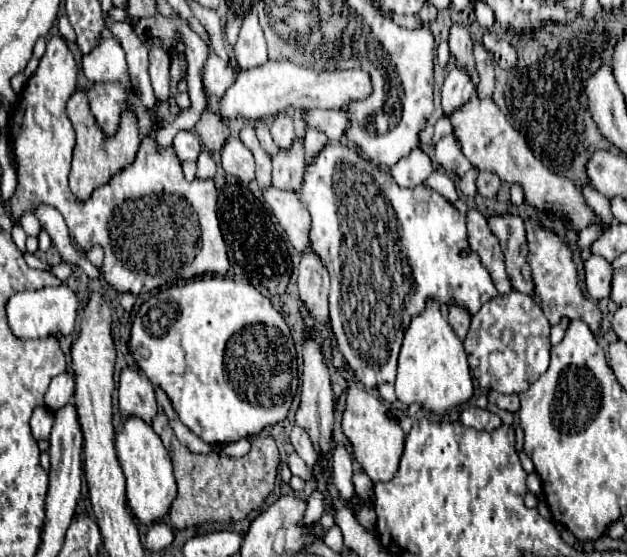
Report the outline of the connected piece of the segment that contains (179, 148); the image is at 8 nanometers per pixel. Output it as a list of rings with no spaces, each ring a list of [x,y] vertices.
[[[182,131],[184,139],[180,141],[180,135],[176,137],[176,143],[174,143],[174,149],[180,157],[180,161],[196,161],[198,153],[200,153],[200,143],[192,143],[192,133],[190,131]]]

